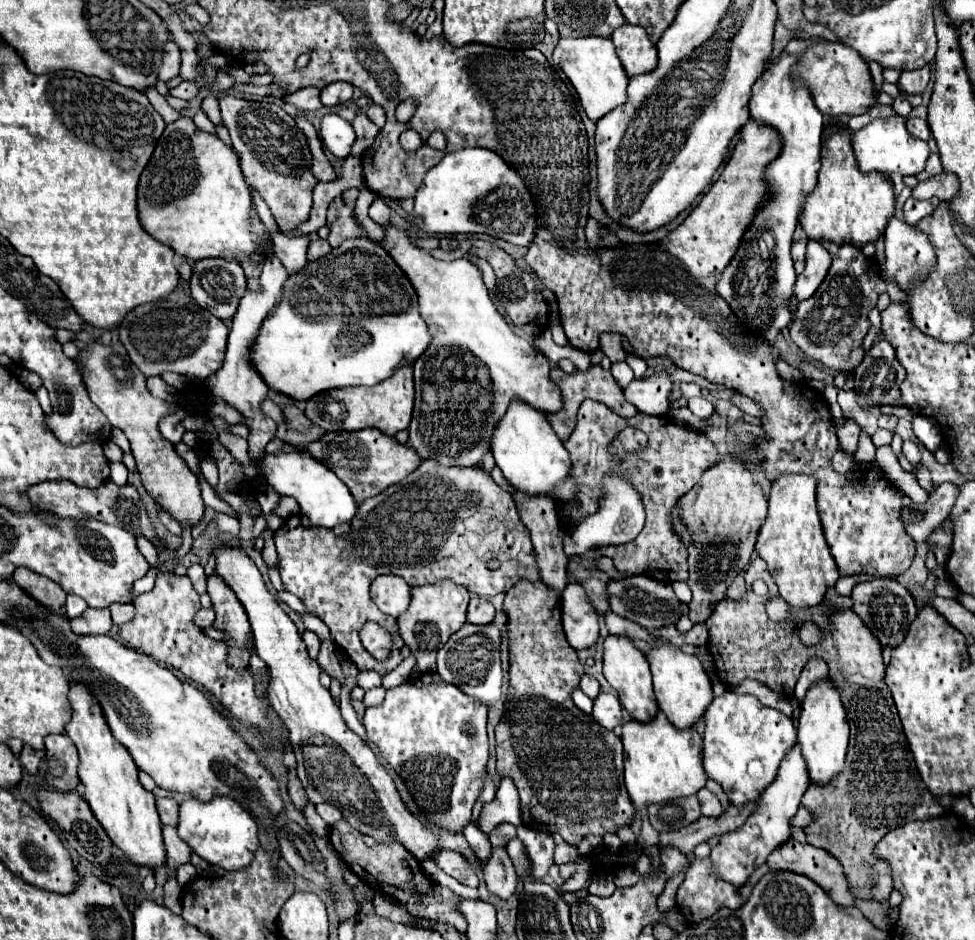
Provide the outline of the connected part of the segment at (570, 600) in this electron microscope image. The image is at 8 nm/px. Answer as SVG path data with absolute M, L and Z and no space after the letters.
M570 583L564 589L561 613L565 637L574 649L586 649L598 641L598 611L580 583Z

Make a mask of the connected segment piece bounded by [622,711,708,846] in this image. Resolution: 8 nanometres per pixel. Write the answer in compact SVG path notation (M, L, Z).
M660 711L648 725L638 721L628 721L622 727L624 743L624 783L632 805L640 813L642 830L637 837L639 846L658 846L659 833L648 822L647 809L652 803L662 803L668 799L698 793L706 783L706 773L702 767L702 737L696 727L678 729Z

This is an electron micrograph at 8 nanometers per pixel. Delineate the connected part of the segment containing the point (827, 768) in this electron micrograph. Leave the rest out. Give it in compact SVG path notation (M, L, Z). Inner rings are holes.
M830 679L820 681L810 687L806 699L802 701L800 721L798 721L798 745L802 749L802 757L808 767L810 781L816 785L830 783L844 769L846 751L848 751L848 721L840 701L840 695L832 687Z

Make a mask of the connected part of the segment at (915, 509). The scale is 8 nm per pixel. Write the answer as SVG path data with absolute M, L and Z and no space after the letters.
M942 483L936 487L926 503L908 505L902 509L902 523L906 533L914 541L926 541L928 535L942 525L942 521L950 515L950 509L958 497L958 487L952 483Z

